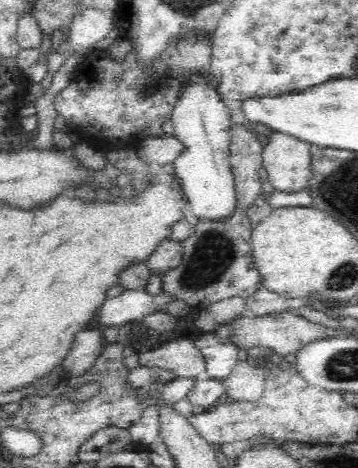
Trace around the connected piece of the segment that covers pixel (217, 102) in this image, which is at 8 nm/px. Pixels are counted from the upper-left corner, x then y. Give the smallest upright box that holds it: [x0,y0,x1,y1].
[171,79,237,223]

